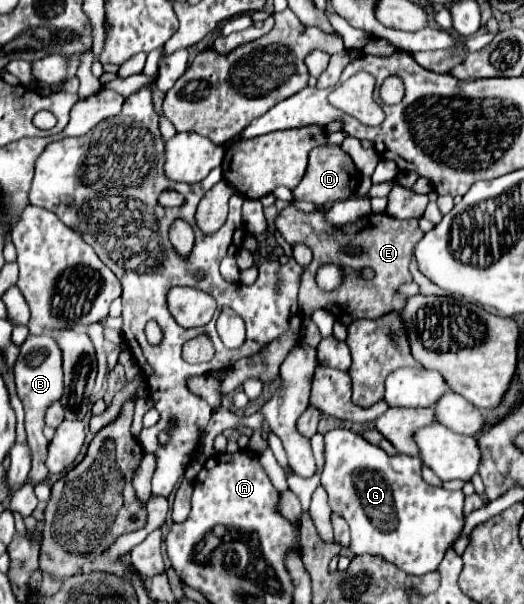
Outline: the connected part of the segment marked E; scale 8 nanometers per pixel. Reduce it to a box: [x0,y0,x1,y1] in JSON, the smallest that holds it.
[276,205,422,325]

